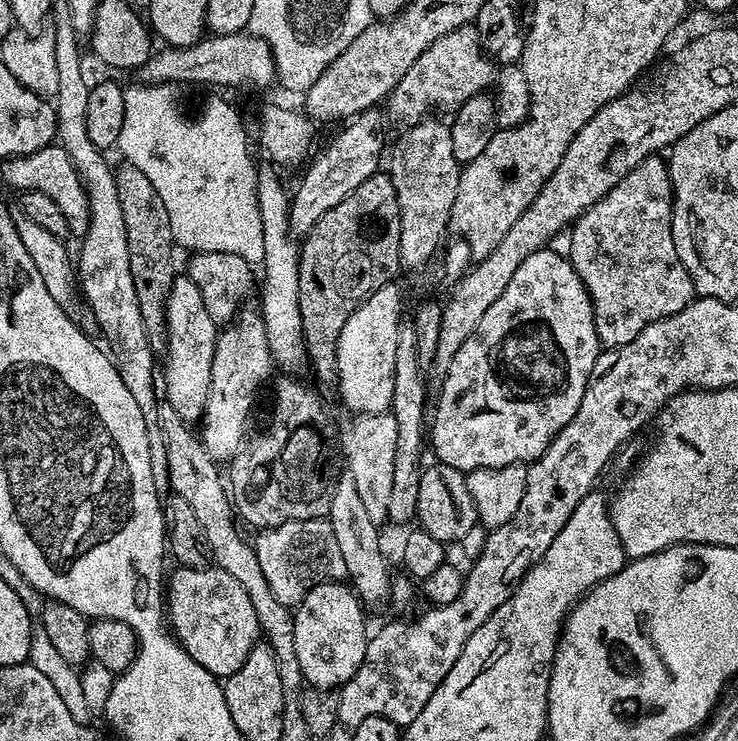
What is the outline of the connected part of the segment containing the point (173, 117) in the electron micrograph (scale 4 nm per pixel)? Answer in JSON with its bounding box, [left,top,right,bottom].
[118,84,264,266]

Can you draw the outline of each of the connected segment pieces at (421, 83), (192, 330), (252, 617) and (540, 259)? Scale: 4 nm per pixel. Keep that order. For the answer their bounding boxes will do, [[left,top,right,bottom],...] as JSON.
[[386,23,492,126],[162,274,218,422],[166,566,262,678],[430,246,602,474]]

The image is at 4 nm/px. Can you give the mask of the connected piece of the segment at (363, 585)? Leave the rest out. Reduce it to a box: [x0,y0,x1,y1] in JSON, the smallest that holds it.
[326,470,390,601]

